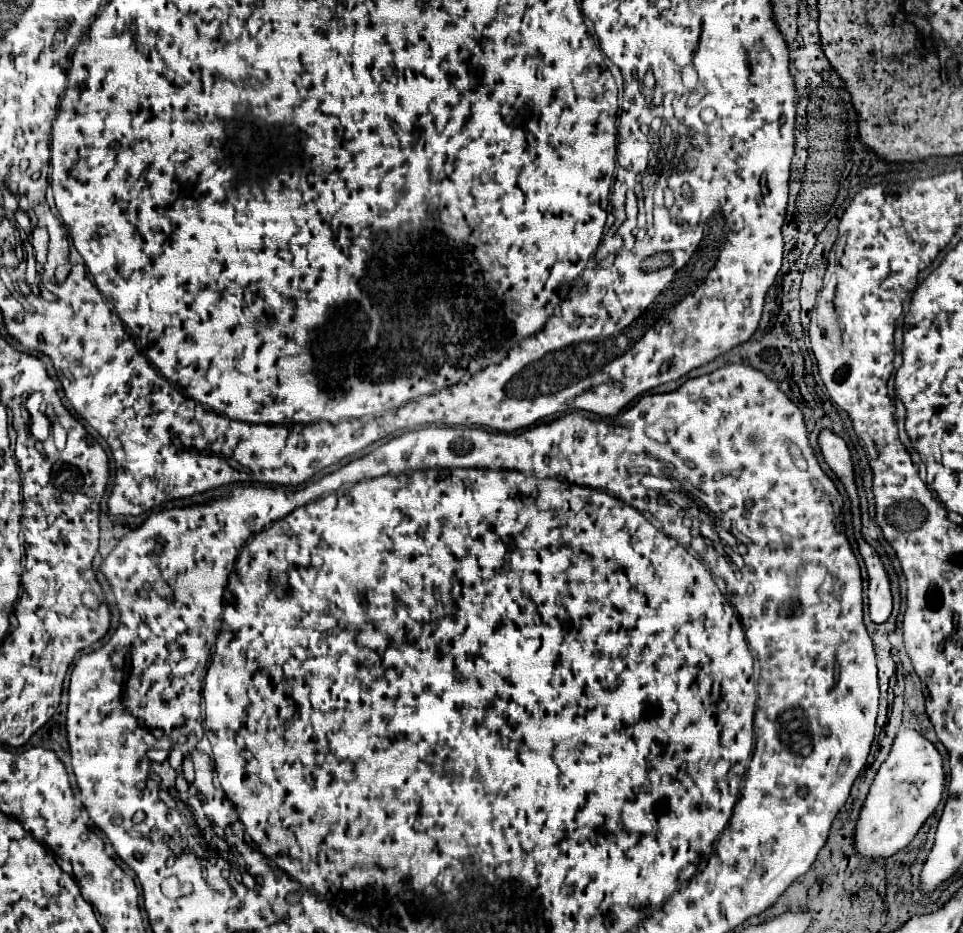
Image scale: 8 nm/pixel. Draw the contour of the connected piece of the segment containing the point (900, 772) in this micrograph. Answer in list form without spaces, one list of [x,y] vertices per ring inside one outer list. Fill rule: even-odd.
[[[902,728],[894,738],[886,762],[880,766],[870,786],[868,798],[856,822],[854,838],[858,852],[864,858],[872,860],[892,856],[894,852],[906,848],[942,800],[940,792],[944,788],[944,782],[946,774],[938,748],[916,730]]]

